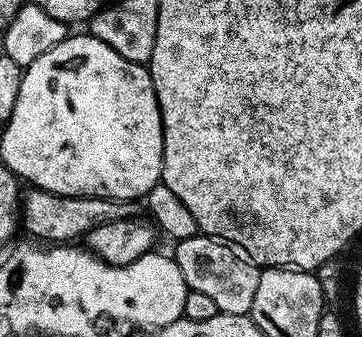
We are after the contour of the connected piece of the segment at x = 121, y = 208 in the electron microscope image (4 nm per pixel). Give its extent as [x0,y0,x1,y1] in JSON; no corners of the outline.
[19,188,134,244]

